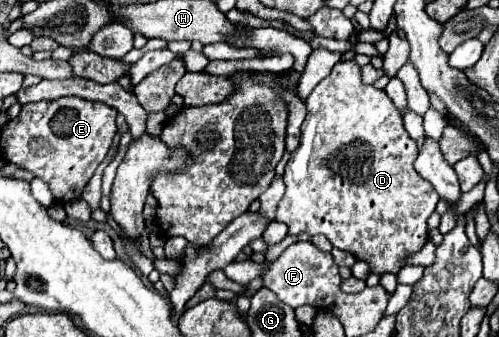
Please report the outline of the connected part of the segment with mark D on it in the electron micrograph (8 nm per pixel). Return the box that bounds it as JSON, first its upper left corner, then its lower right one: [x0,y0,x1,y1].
[276,60,440,274]

